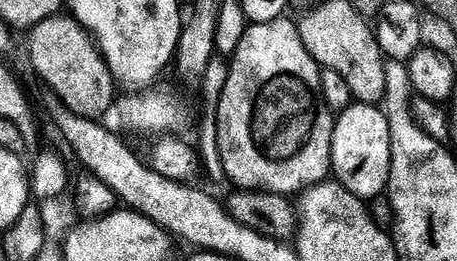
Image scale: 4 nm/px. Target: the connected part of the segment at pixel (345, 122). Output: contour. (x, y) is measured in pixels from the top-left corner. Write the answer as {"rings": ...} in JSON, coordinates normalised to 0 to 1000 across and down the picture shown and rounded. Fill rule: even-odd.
{"rings":[[[770,398],[764,418],[748,425],[733,460],[729,567],[724,571],[724,648],[731,693],[740,697],[783,759],[814,766],[827,743],[836,747],[856,686],[856,525],[851,521],[851,460],[829,406]]]}

